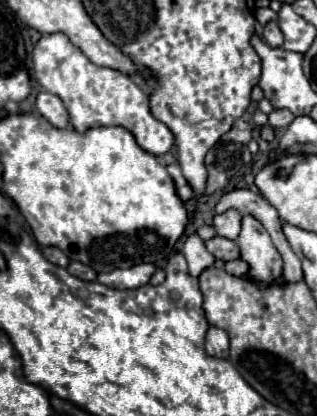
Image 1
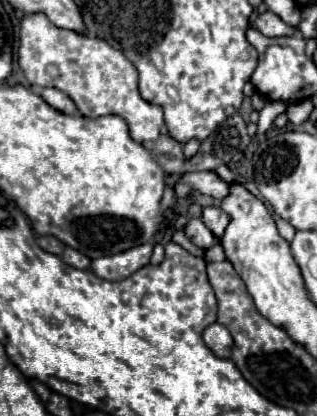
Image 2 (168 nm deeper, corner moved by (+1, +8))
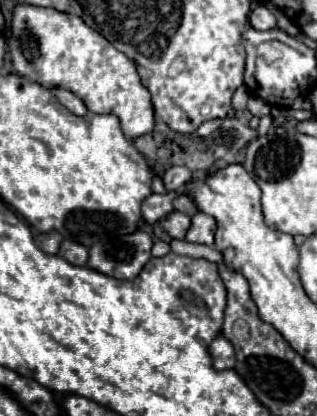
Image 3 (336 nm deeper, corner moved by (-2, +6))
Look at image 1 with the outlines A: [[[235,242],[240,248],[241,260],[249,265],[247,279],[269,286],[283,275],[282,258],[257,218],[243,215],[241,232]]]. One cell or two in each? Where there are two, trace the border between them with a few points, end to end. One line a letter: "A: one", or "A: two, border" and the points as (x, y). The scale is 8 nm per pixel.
A: one

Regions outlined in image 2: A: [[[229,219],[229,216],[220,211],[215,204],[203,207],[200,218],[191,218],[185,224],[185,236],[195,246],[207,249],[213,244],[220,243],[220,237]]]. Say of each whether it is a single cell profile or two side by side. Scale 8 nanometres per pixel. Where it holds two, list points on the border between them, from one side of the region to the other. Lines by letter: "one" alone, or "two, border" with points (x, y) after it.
A: two, border (200, 218), (202, 223), (219, 239)

